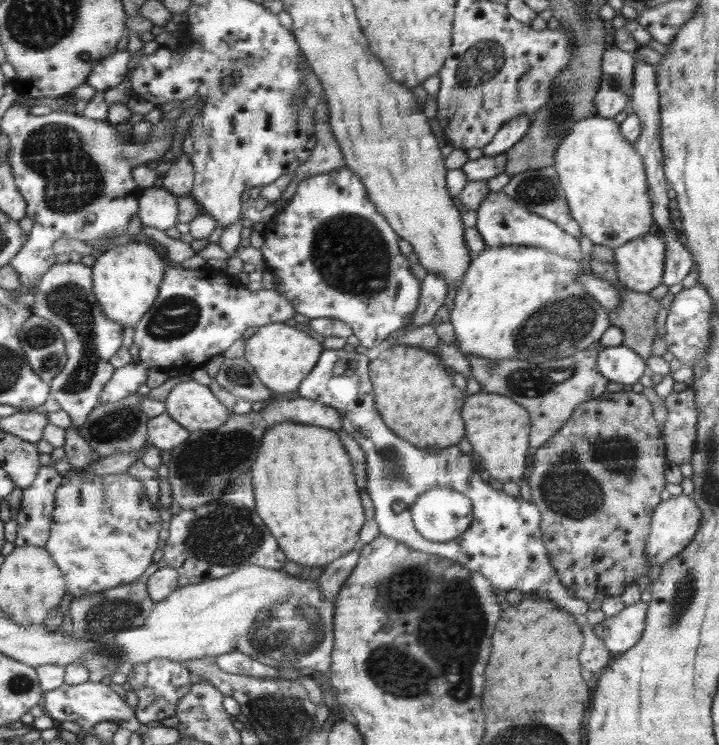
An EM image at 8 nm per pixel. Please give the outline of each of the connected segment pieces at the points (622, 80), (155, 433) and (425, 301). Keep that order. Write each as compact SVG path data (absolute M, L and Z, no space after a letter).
M609 43L602 55L601 70L604 75L616 77L622 92L630 94L633 88L635 53L624 52Z
M165 412L149 418L147 429L146 443L150 443L159 450L173 450L176 446L188 441L191 434L187 427L183 427Z
M428 274L423 281L423 296L420 297L420 307L414 315L414 321L403 328L414 329L414 327L431 323L435 319L435 315L443 307L448 287L449 285L444 276Z

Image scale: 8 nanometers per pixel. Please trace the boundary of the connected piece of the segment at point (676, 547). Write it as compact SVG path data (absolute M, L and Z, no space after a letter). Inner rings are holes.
M680 494L668 496L664 502L655 509L651 519L651 534L647 541L645 555L651 562L651 567L666 565L670 558L685 550L695 540L696 533L700 530L703 512L699 504L690 495Z

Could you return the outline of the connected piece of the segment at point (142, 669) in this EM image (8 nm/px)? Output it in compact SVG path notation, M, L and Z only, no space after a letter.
M155 658L138 666L134 665L130 668L127 681L138 696L135 714L141 724L174 716L178 702L192 686L191 674L184 663L167 658Z

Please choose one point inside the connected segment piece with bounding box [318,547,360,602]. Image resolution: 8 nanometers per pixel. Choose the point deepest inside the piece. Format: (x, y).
(334, 575)

